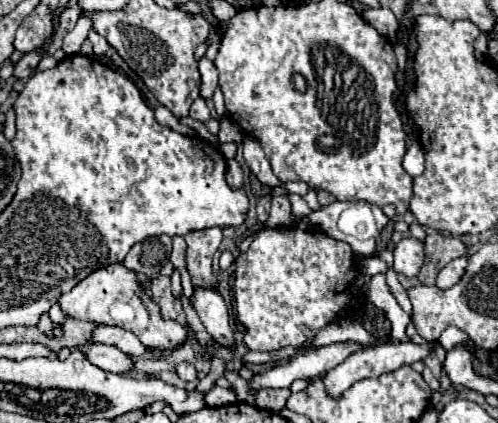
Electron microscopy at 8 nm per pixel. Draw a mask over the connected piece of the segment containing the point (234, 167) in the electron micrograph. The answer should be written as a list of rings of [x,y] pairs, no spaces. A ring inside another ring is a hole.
[[[230,159],[228,161],[228,173],[226,173],[226,179],[230,183],[230,187],[240,187],[242,181],[244,181],[244,171],[240,167],[240,163],[236,159]]]

